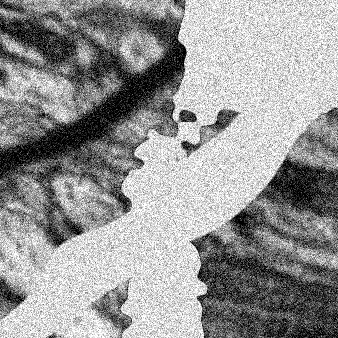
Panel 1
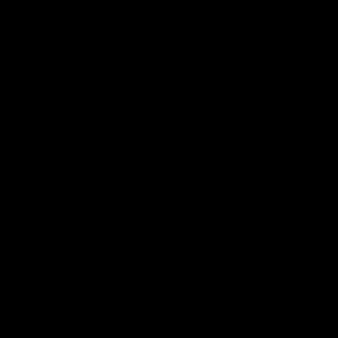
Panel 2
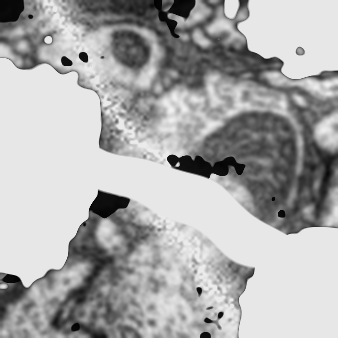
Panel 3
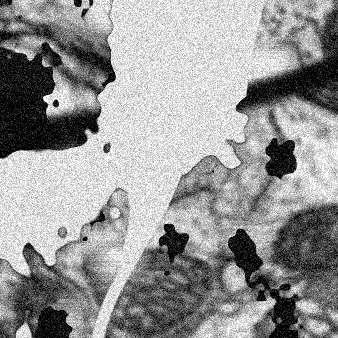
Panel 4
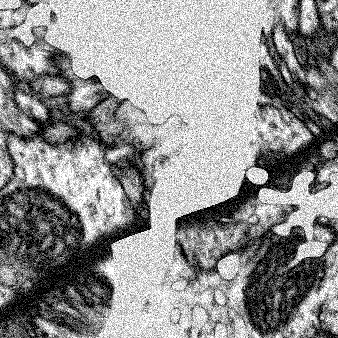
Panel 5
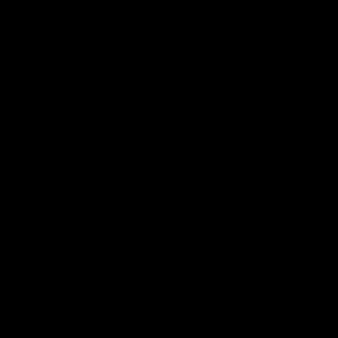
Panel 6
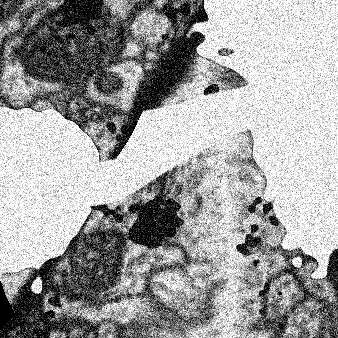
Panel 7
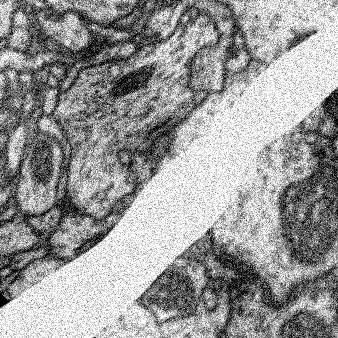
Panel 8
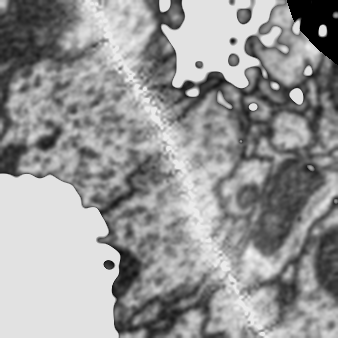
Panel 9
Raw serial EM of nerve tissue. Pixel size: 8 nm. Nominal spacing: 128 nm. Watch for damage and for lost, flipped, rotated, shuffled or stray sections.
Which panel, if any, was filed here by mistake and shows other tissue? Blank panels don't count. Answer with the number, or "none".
1

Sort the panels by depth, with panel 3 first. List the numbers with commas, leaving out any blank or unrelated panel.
3, 7, 9, 8, 5, 4

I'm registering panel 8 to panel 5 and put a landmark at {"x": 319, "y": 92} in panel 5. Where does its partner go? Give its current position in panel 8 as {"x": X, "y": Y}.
{"x": 9, "y": 116}

